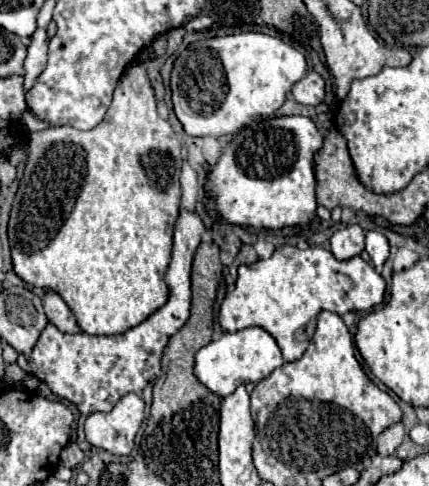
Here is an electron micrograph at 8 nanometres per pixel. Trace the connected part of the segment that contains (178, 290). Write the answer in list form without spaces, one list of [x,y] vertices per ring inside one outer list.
[[[181,210],[175,222],[173,236],[173,260],[167,268],[165,282],[171,290],[169,300],[155,314],[143,320],[139,326],[129,328],[127,332],[115,336],[91,336],[85,332],[65,334],[57,330],[57,326],[47,324],[39,336],[39,342],[31,350],[31,354],[21,354],[17,364],[45,382],[53,394],[63,400],[73,402],[75,406],[83,406],[83,414],[93,412],[109,412],[119,398],[129,392],[141,396],[143,388],[161,376],[161,358],[169,338],[187,322],[191,308],[191,262],[193,254],[201,242],[205,232],[205,224],[201,216],[193,210]]]

